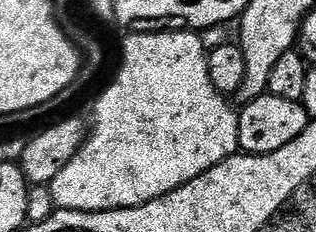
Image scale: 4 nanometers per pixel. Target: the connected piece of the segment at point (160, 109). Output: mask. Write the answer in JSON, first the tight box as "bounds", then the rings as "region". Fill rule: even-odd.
{"bounds":[49,30,240,214],"region":[[[172,30],[170,32],[152,32],[150,34],[136,34],[134,32],[126,35],[123,42],[123,63],[119,66],[119,75],[103,90],[103,95],[95,102],[95,123],[90,123],[89,133],[83,147],[57,172],[57,176],[49,183],[51,195],[56,207],[61,210],[80,210],[86,214],[95,214],[98,210],[124,210],[134,206],[144,206],[185,184],[189,180],[197,180],[201,172],[209,172],[217,164],[221,164],[227,158],[240,153],[239,148],[239,110],[231,107],[228,95],[217,92],[213,88],[213,80],[209,80],[209,64],[207,63],[208,47],[203,47],[203,42],[198,33],[185,30]]]}

